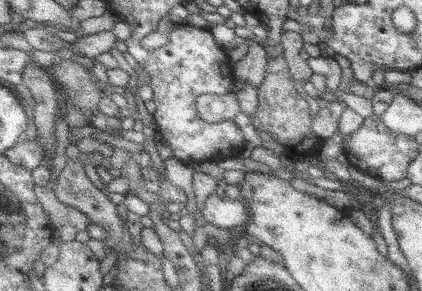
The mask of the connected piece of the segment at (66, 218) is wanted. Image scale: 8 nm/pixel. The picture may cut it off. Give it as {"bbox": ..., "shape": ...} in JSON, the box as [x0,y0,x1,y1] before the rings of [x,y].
{"bbox":[37,185,93,231],"shape":[[[49,185],[39,186],[37,193],[43,206],[46,207],[47,214],[50,215],[54,228],[59,229],[61,226],[71,224],[78,231],[87,230],[87,228],[93,224],[90,216],[87,216],[82,210],[77,210],[61,201],[56,190],[50,188]]]}

